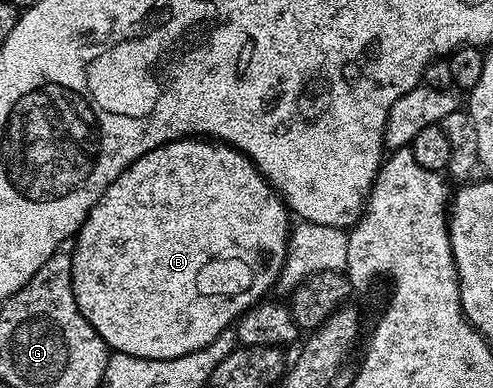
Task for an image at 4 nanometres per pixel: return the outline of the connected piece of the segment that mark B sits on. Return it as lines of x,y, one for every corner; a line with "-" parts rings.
183,137
180,141
169,141
166,145
156,147
152,151
148,151
140,159
136,159
136,163
129,165
127,169
120,176
109,185
104,191
104,195
100,195
98,202
92,207
92,211
87,215
86,222
82,224
81,229
76,234
76,240
72,245
72,283
74,284
74,294
76,295
76,303
80,307
80,311
84,315
84,319
88,319
88,323
92,323
92,327
104,339
104,343
115,353
123,353
124,355
136,355
140,359
176,359
180,355
188,355
192,351
200,351
204,347
208,347
214,341
219,340
223,336
222,333
226,328
233,326
238,318
246,313
263,300
267,296
269,289
275,288
278,276
281,273
282,264
285,261
286,242
290,237
292,228
292,217
286,208
286,202
278,196
270,182
263,177
261,171
254,166
254,162
241,153
240,150
235,149
233,145
219,143
214,139
195,139
194,137

